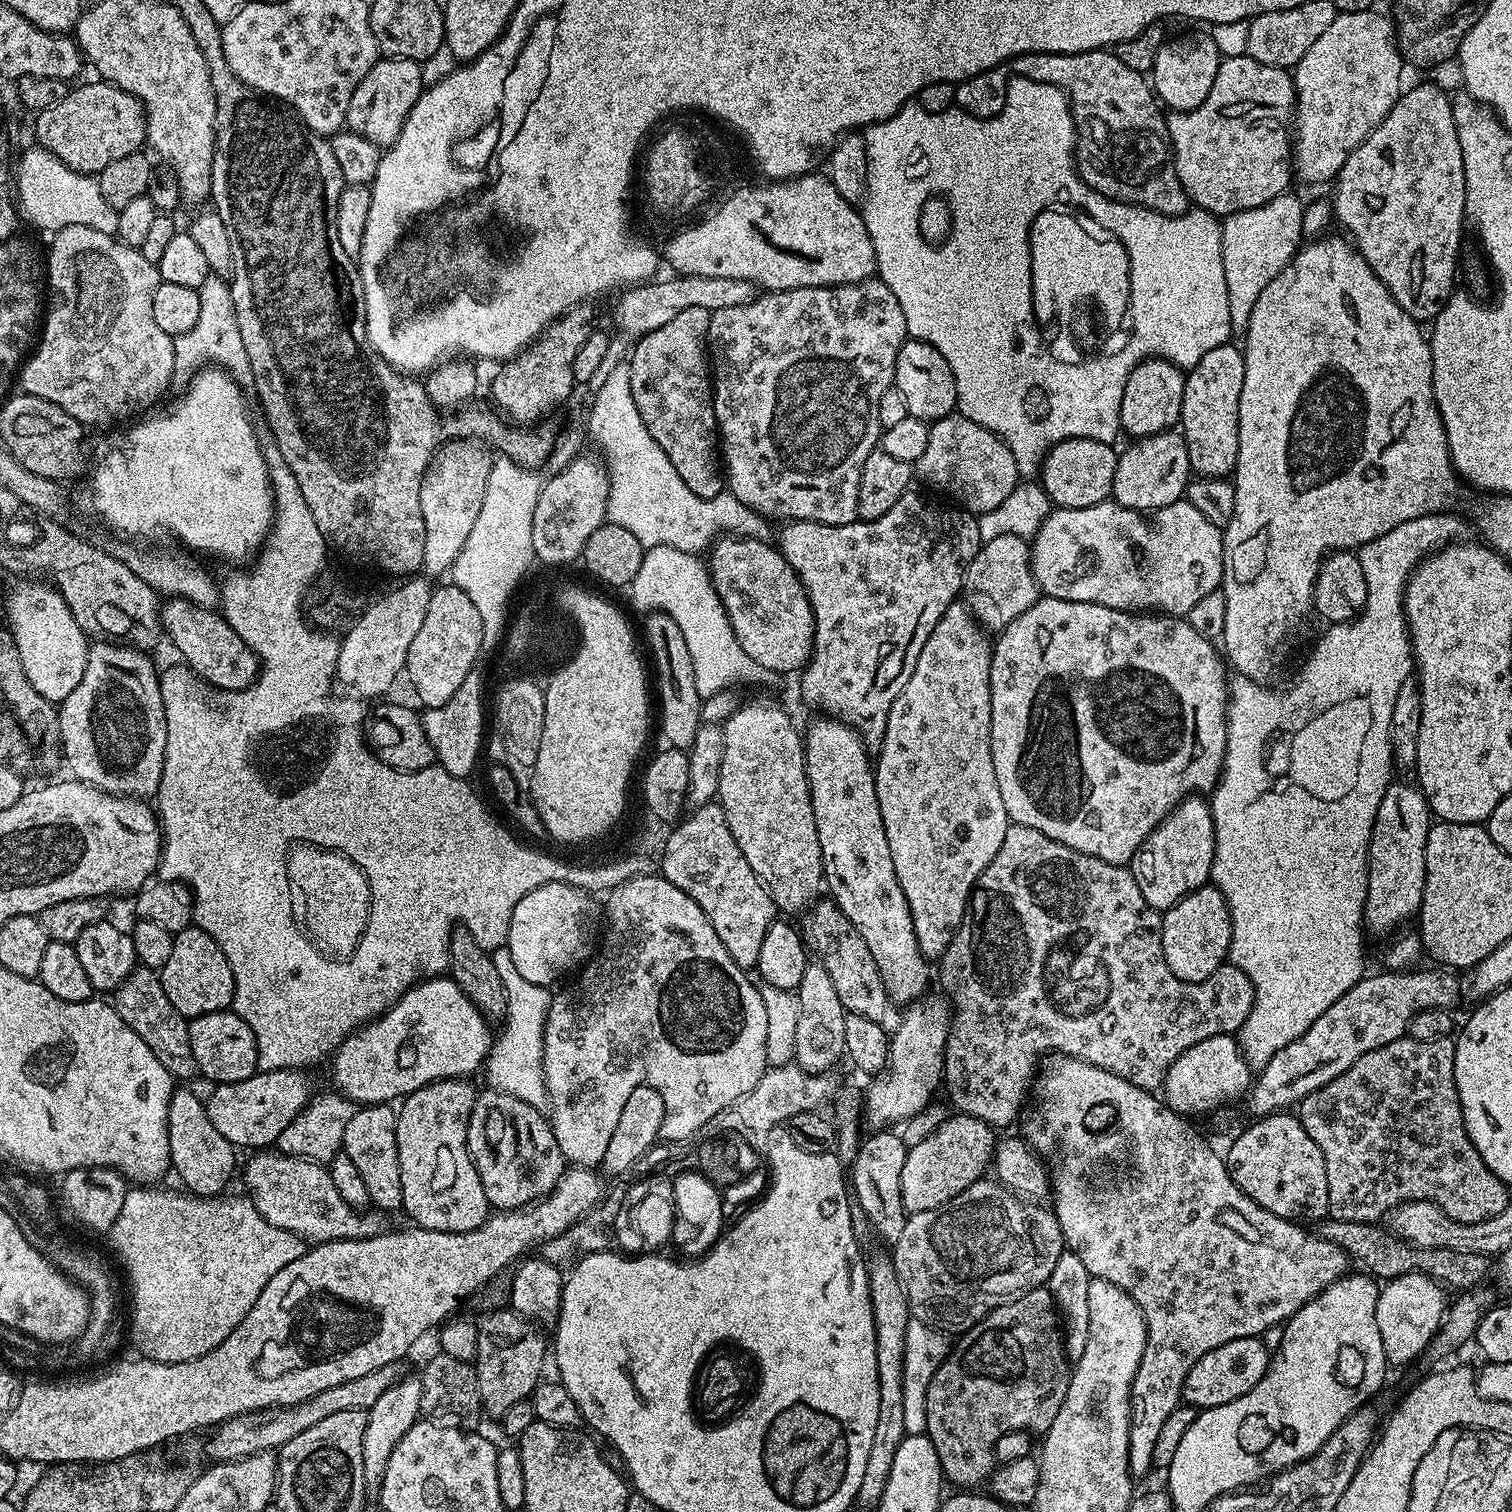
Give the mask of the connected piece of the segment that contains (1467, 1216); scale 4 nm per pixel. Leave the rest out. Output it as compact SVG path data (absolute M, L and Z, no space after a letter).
M1405 1034L1401 1040L1390 1042L1386 1046L1378 1046L1378 1050L1370 1050L1370 1054L1362 1054L1350 1070L1338 1074L1326 1086L1322 1086L1316 1092L1311 1092L1304 1097L1298 1105L1298 1115L1306 1134L1318 1142L1318 1150L1322 1150L1322 1158L1326 1162L1326 1186L1328 1187L1328 1216L1333 1220L1345 1220L1346 1222L1362 1222L1363 1224L1375 1224L1383 1221L1399 1204L1405 1204L1411 1200L1429 1200L1437 1204L1454 1222L1466 1222L1477 1224L1486 1222L1486 1218L1494 1218L1494 1214L1502 1214L1510 1202L1509 1185L1503 1184L1497 1176L1489 1170L1486 1162L1482 1162L1482 1154L1474 1150L1474 1142L1466 1134L1466 1126L1462 1118L1462 1106L1458 1098L1458 1090L1454 1082L1454 1050L1455 1039L1434 1038L1434 1042L1422 1042L1415 1040L1413 1036Z

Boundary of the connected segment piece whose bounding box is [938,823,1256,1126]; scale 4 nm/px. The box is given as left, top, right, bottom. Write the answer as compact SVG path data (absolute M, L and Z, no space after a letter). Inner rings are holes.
M1009 823L1006 838L1002 838L1002 847L998 849L998 854L994 854L994 862L990 862L990 866L982 870L978 888L981 891L980 896L978 892L969 899L964 920L956 929L956 937L938 960L940 984L945 992L943 995L954 1009L951 1013L950 1035L945 1042L942 1084L944 1088L948 1087L948 1096L957 1113L973 1116L993 1126L1008 1124L1012 1119L1015 1121L1025 1107L1024 1087L1027 1084L1029 1087L1037 1071L1038 1061L1045 1054L1088 1060L1102 1070L1118 1074L1118 1078L1126 1078L1126 1082L1134 1082L1134 1086L1149 1090L1159 1089L1172 1063L1183 1052L1190 1050L1190 1046L1198 1046L1198 1042L1206 1042L1206 1038L1239 1033L1250 1014L1256 990L1249 976L1230 962L1214 970L1214 974L1210 974L1210 978L1202 982L1182 982L1174 978L1174 974L1170 974L1170 966L1166 966L1162 954L1161 913L1152 908L1146 898L1142 898L1142 890L1138 890L1138 882L1134 882L1131 867L1102 862L1102 858L1070 850L1070 846L1062 846L1062 842L1054 842L1054 838L1046 838L1046 834L1038 830Z

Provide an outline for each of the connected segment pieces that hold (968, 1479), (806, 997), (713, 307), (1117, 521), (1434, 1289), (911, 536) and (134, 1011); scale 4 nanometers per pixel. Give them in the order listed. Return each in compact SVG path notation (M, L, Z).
M1047 1287L1035 1288L1022 1294L1022 1298L1018 1298L1018 1302L1006 1302L1006 1306L998 1306L990 1315L982 1317L974 1327L968 1329L957 1340L960 1341L957 1344L955 1341L951 1345L947 1360L938 1366L934 1378L930 1378L930 1386L926 1390L926 1426L928 1427L926 1434L930 1438L930 1442L934 1442L934 1450L940 1459L940 1471L943 1479L947 1483L949 1480L952 1484L961 1484L962 1487L968 1488L964 1490L972 1490L975 1489L972 1488L975 1484L980 1484L983 1480L985 1483L997 1467L996 1443L998 1438L1002 1438L1002 1434L1006 1434L1010 1430L1027 1430L1033 1434L1040 1434L1050 1426L1050 1422L1054 1422L1054 1418L1058 1414L1058 1406L1062 1406L1062 1398L1066 1398L1070 1361L1067 1353L1064 1352L1064 1334L1060 1313L1057 1312L1056 1303L1048 1293Z
M810 962L802 970L802 982L795 991L798 998L798 1026L794 1033L794 1062L807 1072L828 1072L839 1062L844 1050L844 1007L826 974L823 963Z
M677 275L672 279L676 280L657 279L627 289L621 295L624 297L616 304L617 326L622 331L629 332L633 338L639 338L647 332L658 330L658 326L666 326L666 322L671 322L681 310L686 310L689 306L702 306L702 310L714 313L726 310L726 306L746 306L758 295L757 285L742 278Z
M1181 498L1176 504L1159 508L1149 516L1124 508L1115 502L1105 502L1085 508L1056 508L1049 513L1037 530L1030 544L1030 551L1036 586L1044 596L1062 598L1070 602L1090 602L1098 606L1110 606L1114 610L1133 614L1167 614L1181 618L1187 617L1190 606L1194 606L1206 594L1217 591L1224 579L1224 533L1214 526L1214 522L1210 522L1210 518L1205 518L1199 510L1194 510L1194 506L1184 498Z
M1421 1272L1402 1274L1381 1287L1376 1317L1378 1334L1382 1334L1382 1350L1389 1365L1408 1364L1419 1352L1421 1355L1427 1349L1432 1336L1440 1329L1440 1321L1444 1318L1444 1295L1446 1292L1441 1284Z
M909 490L877 520L857 518L853 524L794 520L778 532L780 552L798 574L816 619L812 657L798 676L800 696L821 708L821 713L850 725L872 750L879 749L894 698L906 690L930 630L938 626L938 618L946 614L948 607L957 603L964 586L964 571L981 546L977 517L959 506L951 507L943 508Z
M137 966L114 993L114 1007L116 1013L154 1050L158 1062L166 1066L166 1070L173 1078L180 1076L197 1075L196 1063L190 1050L190 1034L188 1033L188 1020L174 1006L170 1006L170 998L166 998L166 990L162 990L159 975L153 969Z

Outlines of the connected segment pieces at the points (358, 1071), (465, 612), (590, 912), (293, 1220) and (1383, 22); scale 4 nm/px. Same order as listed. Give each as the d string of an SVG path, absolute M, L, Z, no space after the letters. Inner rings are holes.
M421 980L397 998L395 1004L381 1016L356 1029L353 1035L346 1037L336 1047L330 1060L332 1080L336 1083L335 1091L357 1105L367 1106L399 1101L414 1090L439 1080L471 1077L471 1072L479 1073L483 1069L488 1052L493 1048L494 1032L492 1034L488 1027L489 1021L477 1010L472 999L460 989L455 980Z
M445 584L445 588L437 587L432 593L426 618L410 646L406 665L406 680L408 676L425 709L446 706L458 694L458 686L466 682L466 674L477 667L476 659L482 656L482 618L478 609L456 584Z
M550 882L530 890L530 894L526 894L522 902L514 906L506 947L510 950L510 958L514 958L514 967L518 970L518 974L522 974L522 978L526 978L526 982L552 986L559 976L579 969L593 955L594 941L598 936L598 924L596 928L598 904L596 908L595 902L588 896L591 895L585 889L575 888L562 882Z
M260 1150L249 1156L252 1157L244 1168L247 1195L270 1226L278 1226L305 1242L316 1244L325 1244L327 1240L368 1240L385 1231L386 1224L379 1211L357 1210L344 1201L323 1163L284 1150Z
M1376 11L1339 13L1295 66L1294 172L1308 184L1335 181L1346 158L1384 121L1401 98L1400 79L1406 61L1396 42L1396 25L1391 15L1383 16Z

